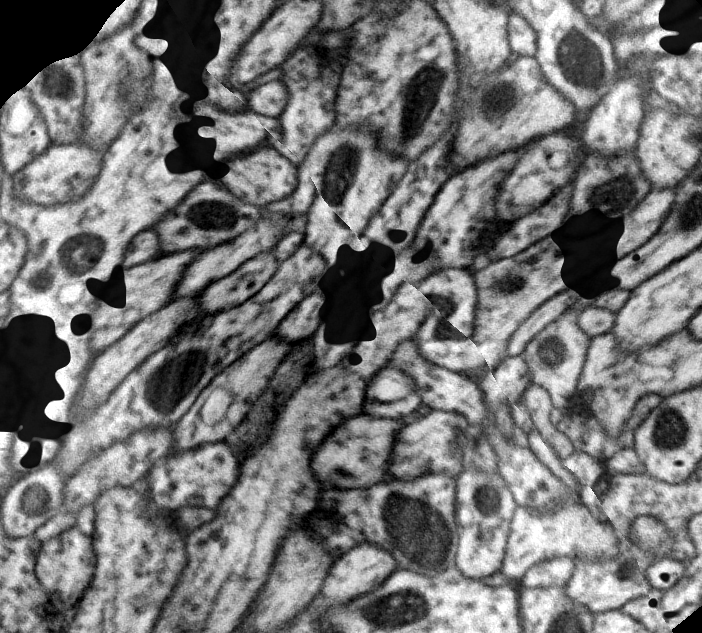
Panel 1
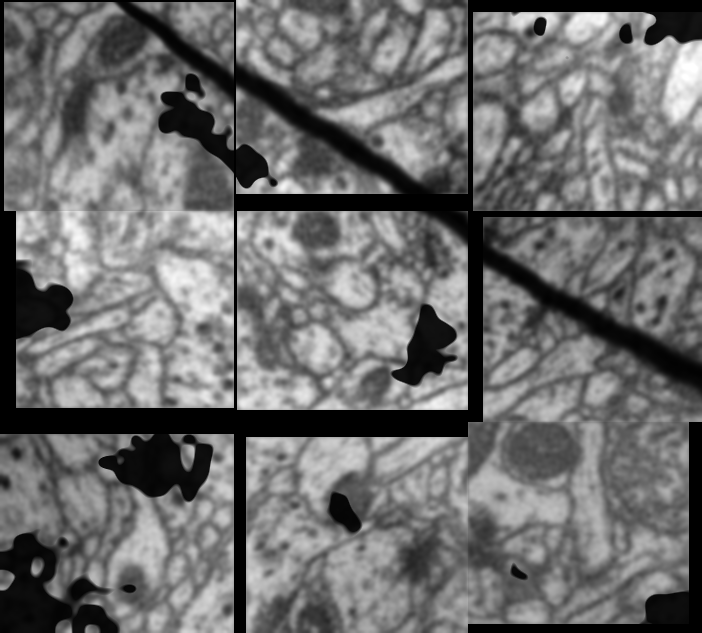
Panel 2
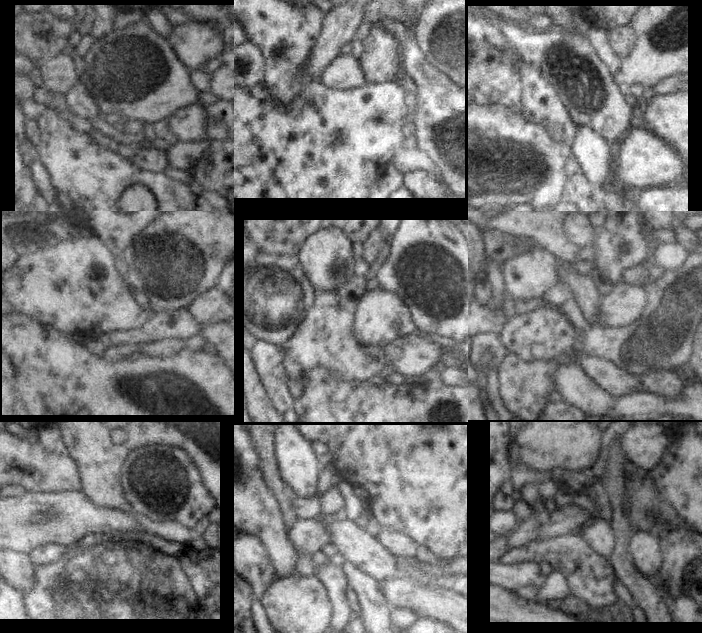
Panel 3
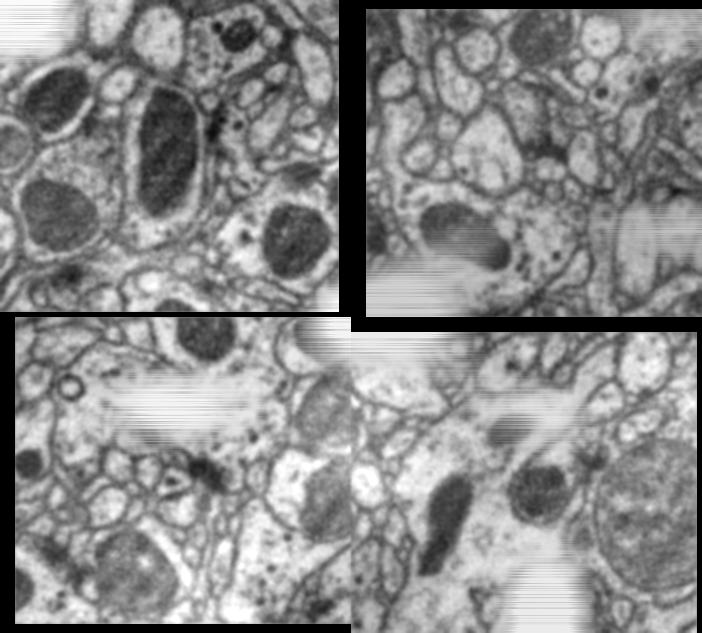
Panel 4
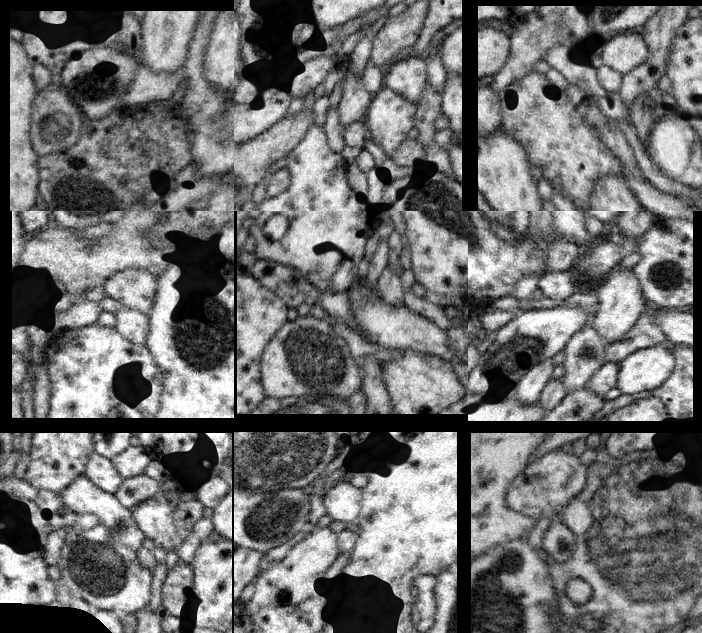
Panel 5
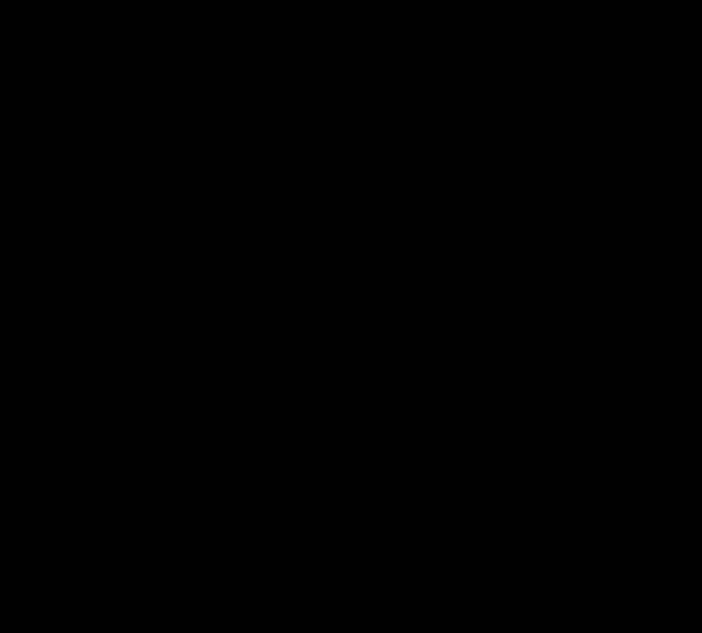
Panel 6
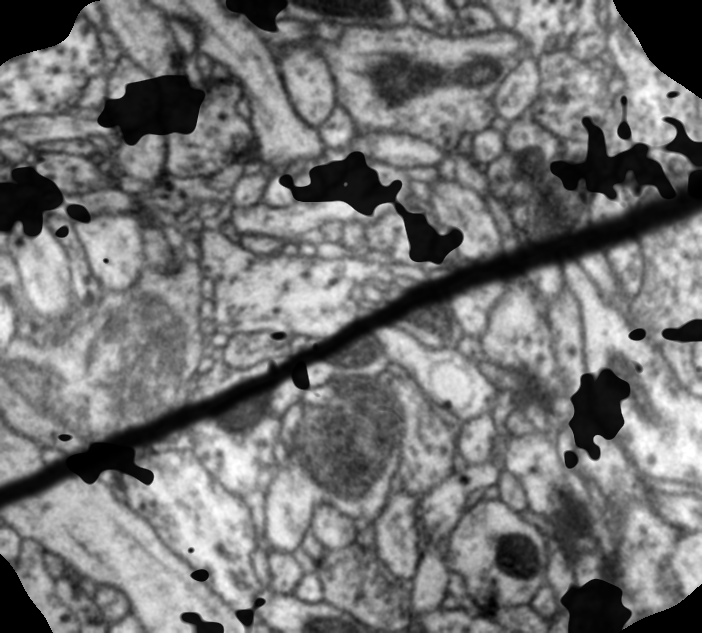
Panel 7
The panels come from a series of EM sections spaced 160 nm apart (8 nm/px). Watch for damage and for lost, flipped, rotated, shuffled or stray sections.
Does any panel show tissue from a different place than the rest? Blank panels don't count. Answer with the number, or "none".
1

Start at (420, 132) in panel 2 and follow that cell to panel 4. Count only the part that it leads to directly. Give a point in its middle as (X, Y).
(422, 157)

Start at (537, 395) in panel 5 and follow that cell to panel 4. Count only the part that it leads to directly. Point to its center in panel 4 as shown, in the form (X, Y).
(555, 346)

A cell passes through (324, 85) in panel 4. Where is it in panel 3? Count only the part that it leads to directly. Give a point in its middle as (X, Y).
(620, 308)

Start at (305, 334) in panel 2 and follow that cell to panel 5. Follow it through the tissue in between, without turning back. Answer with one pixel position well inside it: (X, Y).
(303, 360)

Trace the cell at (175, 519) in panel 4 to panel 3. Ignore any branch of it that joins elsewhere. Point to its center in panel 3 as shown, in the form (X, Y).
(188, 125)

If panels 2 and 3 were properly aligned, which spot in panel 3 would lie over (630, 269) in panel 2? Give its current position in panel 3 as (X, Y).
(413, 600)

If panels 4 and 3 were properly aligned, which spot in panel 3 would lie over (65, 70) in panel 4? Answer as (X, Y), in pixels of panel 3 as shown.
(600, 70)

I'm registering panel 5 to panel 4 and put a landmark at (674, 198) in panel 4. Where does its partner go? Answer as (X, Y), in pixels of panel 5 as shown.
(672, 236)

